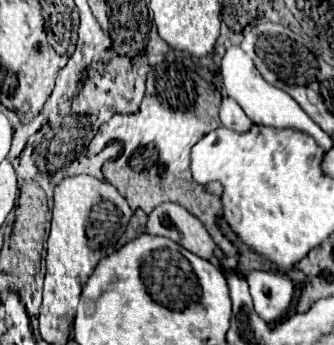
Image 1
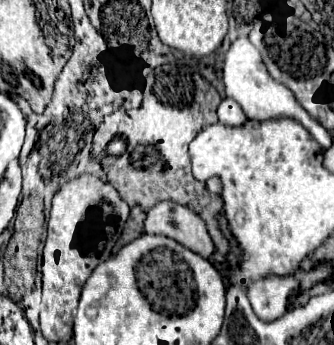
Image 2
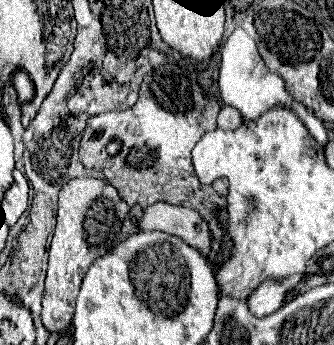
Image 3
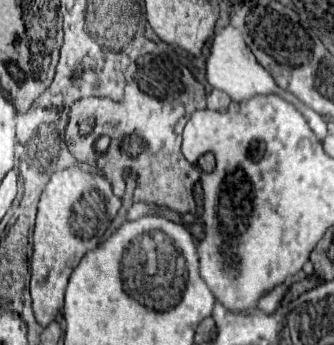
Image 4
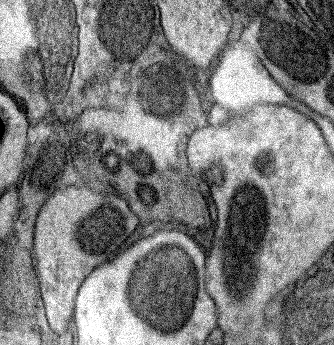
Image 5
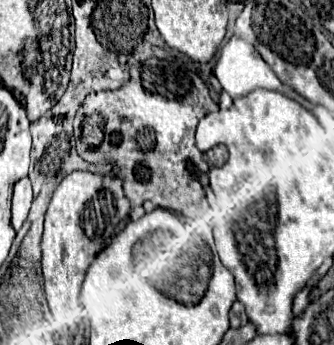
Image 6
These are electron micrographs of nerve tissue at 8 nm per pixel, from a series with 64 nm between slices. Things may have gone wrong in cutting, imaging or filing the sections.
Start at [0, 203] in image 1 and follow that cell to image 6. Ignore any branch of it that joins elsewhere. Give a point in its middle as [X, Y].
[23, 197]

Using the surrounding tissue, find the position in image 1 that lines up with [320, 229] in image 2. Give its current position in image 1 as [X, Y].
[324, 235]

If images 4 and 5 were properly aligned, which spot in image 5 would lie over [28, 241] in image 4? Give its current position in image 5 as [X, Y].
[31, 252]

